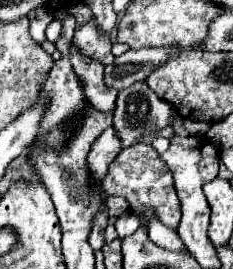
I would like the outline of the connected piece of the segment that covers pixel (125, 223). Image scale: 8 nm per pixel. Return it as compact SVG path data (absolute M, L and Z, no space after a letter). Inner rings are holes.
M130 211L122 213L122 215L118 217L118 221L116 221L116 231L118 231L118 237L120 237L120 239L122 239L122 237L128 237L130 233L134 233L138 227L140 227L140 219L138 219L138 215L134 215L134 213L130 213Z

